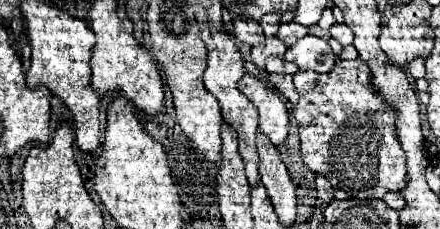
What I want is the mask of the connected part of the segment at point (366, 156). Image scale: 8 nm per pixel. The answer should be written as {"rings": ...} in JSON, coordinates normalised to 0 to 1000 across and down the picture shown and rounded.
{"rings":[[[766,258],[743,328],[680,310],[666,328],[666,354],[684,424],[670,467],[670,520],[680,546],[689,712],[707,747],[739,764],[757,825],[775,825],[816,869],[866,869],[880,834],[911,834],[911,808],[925,799],[925,755],[920,668],[898,598],[898,485],[884,459],[870,459],[861,415],[852,415],[852,389],[843,389],[843,328],[834,284],[820,258]]]}

